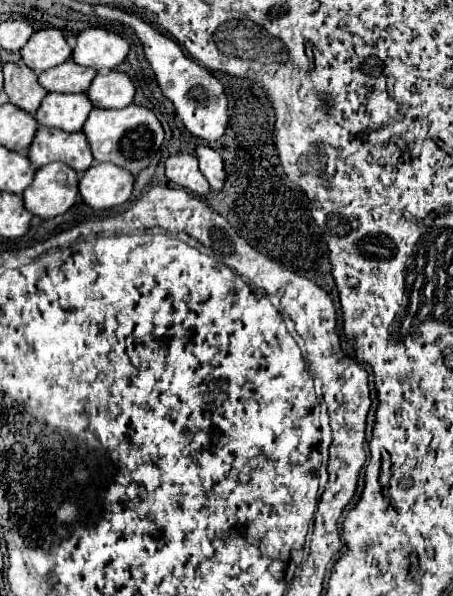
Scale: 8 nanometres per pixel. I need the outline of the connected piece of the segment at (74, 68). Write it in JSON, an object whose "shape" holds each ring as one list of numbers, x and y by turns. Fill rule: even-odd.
{"shape":[[65,61,39,75,39,85,49,93,85,93,95,77,95,69,79,67,73,61]]}

